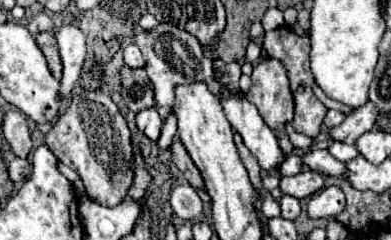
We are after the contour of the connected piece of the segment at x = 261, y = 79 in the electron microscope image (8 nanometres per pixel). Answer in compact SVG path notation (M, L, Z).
M271 58L267 62L259 62L253 68L251 78L253 86L245 98L257 106L261 118L277 136L283 154L289 154L293 144L285 134L285 122L293 118L293 96L289 90L287 70L281 60Z

